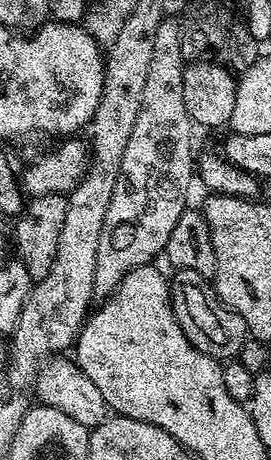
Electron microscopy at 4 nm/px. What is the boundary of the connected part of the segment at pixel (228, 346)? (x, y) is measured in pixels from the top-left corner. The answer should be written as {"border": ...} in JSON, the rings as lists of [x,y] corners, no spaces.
{"border":[[[192,269],[175,270],[173,274],[168,279],[170,304],[180,329],[184,329],[184,337],[205,355],[219,361],[233,360],[242,352],[248,338],[246,322],[221,299],[211,280]]]}

